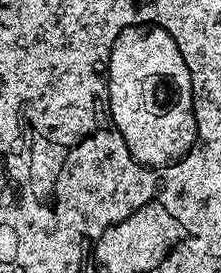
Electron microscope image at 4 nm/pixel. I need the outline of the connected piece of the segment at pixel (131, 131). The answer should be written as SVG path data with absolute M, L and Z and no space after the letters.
M130 21L130 25L122 25L122 29L114 33L114 41L110 41L110 53L106 53L102 89L106 89L106 121L110 121L110 133L118 133L118 141L122 141L122 149L126 149L126 157L130 157L130 165L138 165L138 169L146 169L146 173L178 169L178 165L186 165L186 161L194 157L194 149L202 145L202 117L198 117L198 105L202 105L202 97L198 97L198 89L194 89L194 69L190 69L190 61L186 61L186 49L182 49L182 41L178 41L178 33L174 33L170 25L162 25L162 21Z

